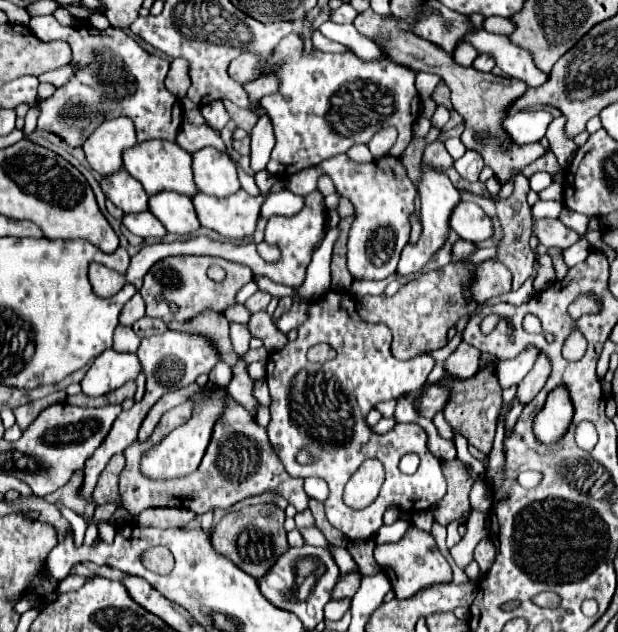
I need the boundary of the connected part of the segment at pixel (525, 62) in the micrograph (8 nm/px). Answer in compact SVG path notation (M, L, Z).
M471 16L471 22L475 24L475 32L467 34L463 40L473 44L477 52L489 52L497 66L511 78L523 80L529 88L537 88L547 82L547 74L541 72L535 64L529 52L523 48L517 48L515 44L509 42L507 36L503 34L491 34L483 30L483 18L481 16Z

